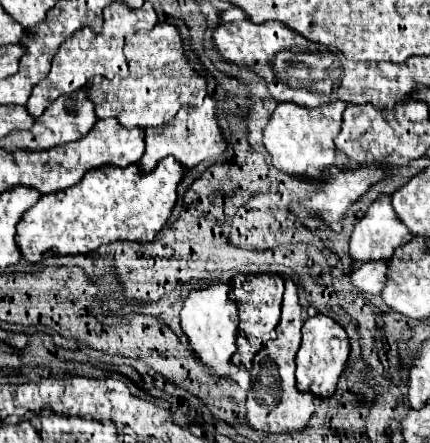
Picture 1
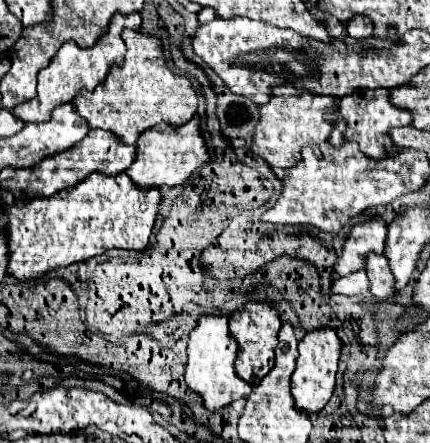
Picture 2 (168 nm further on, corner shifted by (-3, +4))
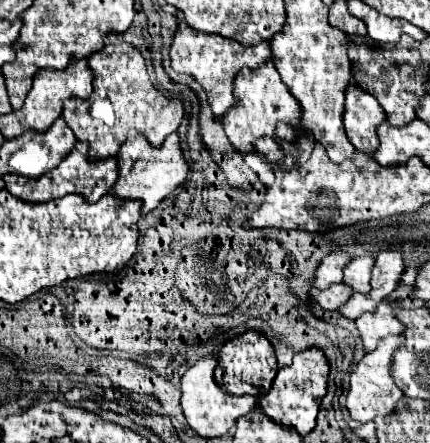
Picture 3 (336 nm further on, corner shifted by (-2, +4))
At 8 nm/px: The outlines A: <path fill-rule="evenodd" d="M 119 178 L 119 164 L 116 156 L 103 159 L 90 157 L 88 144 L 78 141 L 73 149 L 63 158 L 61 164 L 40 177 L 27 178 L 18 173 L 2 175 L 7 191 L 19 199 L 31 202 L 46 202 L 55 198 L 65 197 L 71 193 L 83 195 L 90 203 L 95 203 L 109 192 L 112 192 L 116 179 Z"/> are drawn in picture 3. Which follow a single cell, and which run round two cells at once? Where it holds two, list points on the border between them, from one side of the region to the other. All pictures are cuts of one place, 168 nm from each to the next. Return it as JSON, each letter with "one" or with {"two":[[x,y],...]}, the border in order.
{"A":"one"}

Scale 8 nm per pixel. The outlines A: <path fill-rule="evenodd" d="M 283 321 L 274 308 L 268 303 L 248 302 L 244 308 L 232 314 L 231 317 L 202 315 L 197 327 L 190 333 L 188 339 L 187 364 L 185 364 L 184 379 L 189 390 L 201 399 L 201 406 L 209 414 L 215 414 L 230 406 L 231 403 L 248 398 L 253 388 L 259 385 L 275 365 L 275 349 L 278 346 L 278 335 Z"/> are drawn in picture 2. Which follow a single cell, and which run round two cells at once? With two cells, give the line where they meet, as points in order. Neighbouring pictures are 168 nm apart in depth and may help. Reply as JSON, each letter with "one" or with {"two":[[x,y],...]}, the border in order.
{"A":{"two":[[229,318],[228,330],[235,340],[237,347],[234,370],[253,387]]}}

